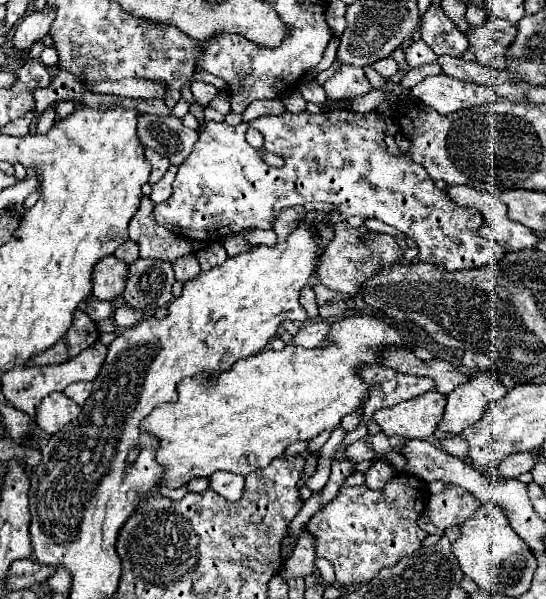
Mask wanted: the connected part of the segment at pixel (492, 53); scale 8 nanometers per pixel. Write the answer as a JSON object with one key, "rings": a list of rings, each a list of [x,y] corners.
{"rings":[[[488,16],[484,24],[470,24],[466,38],[470,42],[470,52],[476,56],[476,62],[494,70],[506,68],[504,52],[508,44],[512,44],[516,36],[516,24],[508,24],[506,20],[498,20]]]}

